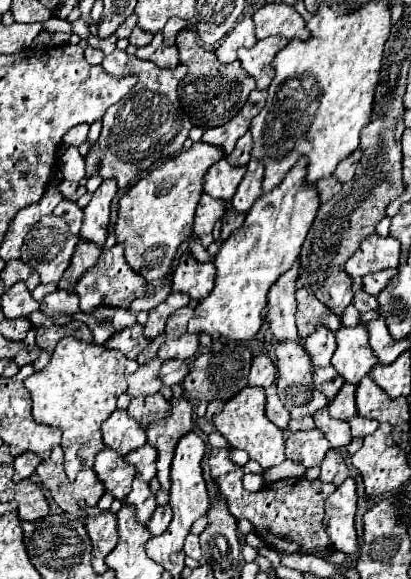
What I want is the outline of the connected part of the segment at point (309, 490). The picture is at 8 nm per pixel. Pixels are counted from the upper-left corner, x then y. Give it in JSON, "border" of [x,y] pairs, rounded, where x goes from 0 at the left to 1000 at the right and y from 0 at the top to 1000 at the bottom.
{"border":[[[557,770],[513,777],[509,801],[513,819],[533,836],[538,853],[552,860],[557,884],[577,898],[606,898],[625,919],[625,926],[664,946],[684,964],[703,957],[762,957],[771,964],[796,964],[805,957],[805,933],[786,912],[786,867],[791,860],[820,843],[815,836],[791,836],[781,829],[747,829],[747,826],[698,826],[664,836],[640,839],[630,850],[601,850],[591,843],[591,812],[586,805],[557,794]]]}

